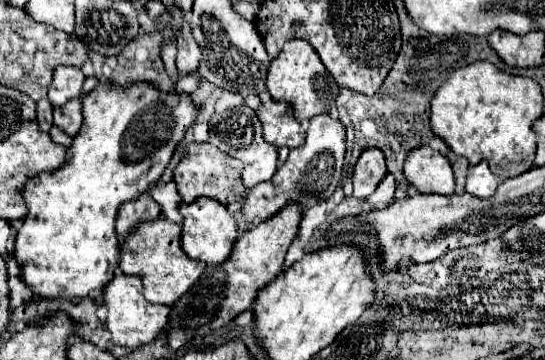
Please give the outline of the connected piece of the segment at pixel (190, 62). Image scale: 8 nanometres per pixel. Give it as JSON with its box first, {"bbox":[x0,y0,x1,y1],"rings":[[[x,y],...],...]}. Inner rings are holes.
{"bbox":[177,21,201,73],"rings":[[[185,21],[185,25],[181,25],[181,33],[177,37],[177,49],[179,49],[177,69],[181,73],[197,71],[199,59],[201,59],[201,47],[197,45],[197,41],[193,41],[193,33],[191,33],[187,21]]]}

